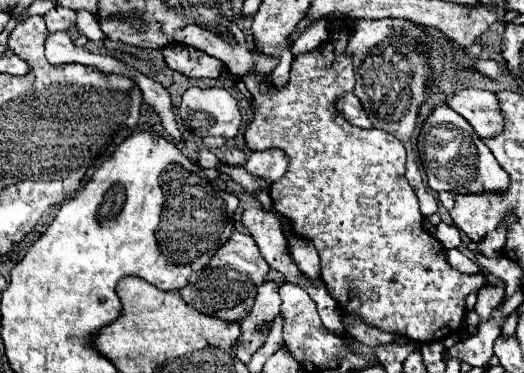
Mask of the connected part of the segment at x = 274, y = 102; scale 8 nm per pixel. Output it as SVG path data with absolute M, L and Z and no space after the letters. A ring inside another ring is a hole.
M350 28L330 34L316 50L296 56L292 60L288 84L276 88L270 82L270 74L246 74L244 84L252 96L252 122L248 124L244 138L246 146L254 152L280 148L288 156L286 174L270 186L270 198L276 212L290 220L298 238L308 238L320 256L322 282L330 296L338 302L338 310L344 314L358 314L370 326L378 326L384 332L404 334L414 342L442 340L448 334L456 334L464 328L464 304L472 290L484 286L482 274L462 274L454 270L446 260L444 246L422 228L422 214L418 210L418 198L404 178L406 150L390 134L382 130L364 130L346 122L336 110L336 102L346 92L354 90L354 64L348 54ZM260 84L268 84L268 92L260 92Z

